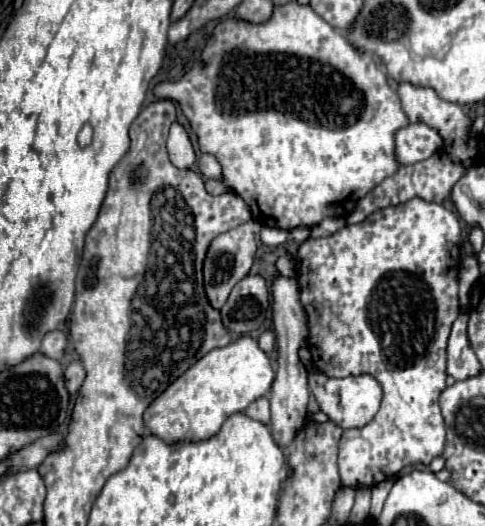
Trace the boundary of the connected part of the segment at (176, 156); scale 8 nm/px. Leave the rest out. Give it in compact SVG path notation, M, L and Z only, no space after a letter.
M174 122L170 126L166 146L168 146L170 160L176 168L192 168L192 164L196 162L196 154L192 148L192 142L190 142L190 138L180 122Z

